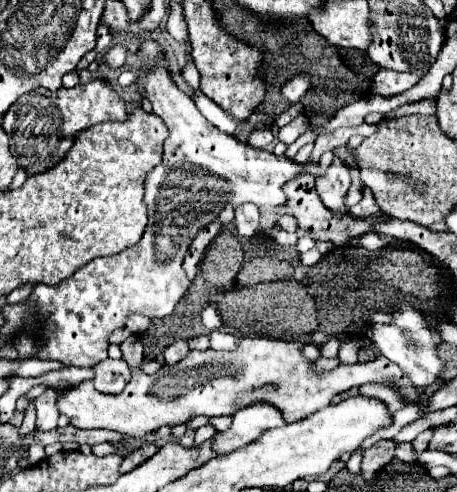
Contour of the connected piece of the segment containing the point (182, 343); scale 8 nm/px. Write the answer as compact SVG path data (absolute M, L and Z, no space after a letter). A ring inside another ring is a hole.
M178 340L174 344L170 344L166 350L164 350L164 364L178 364L184 356L188 354L188 346L186 346L186 340Z

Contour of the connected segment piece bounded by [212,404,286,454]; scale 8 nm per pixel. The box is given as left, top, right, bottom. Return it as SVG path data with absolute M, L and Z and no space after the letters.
M256 404L252 408L244 408L232 416L232 424L224 432L216 432L212 438L212 450L216 454L228 454L236 448L242 448L244 444L250 444L260 436L262 432L284 426L280 412L272 408L270 404Z

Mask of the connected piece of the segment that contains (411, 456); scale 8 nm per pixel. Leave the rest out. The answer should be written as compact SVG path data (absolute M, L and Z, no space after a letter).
M409 442L398 444L395 450L395 457L406 463L414 463L418 460L418 453L412 450L412 444Z

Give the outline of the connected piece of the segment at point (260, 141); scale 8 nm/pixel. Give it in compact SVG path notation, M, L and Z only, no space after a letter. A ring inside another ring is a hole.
M254 130L248 136L248 144L254 148L264 148L264 146L270 146L272 142L274 142L274 134L268 130Z

